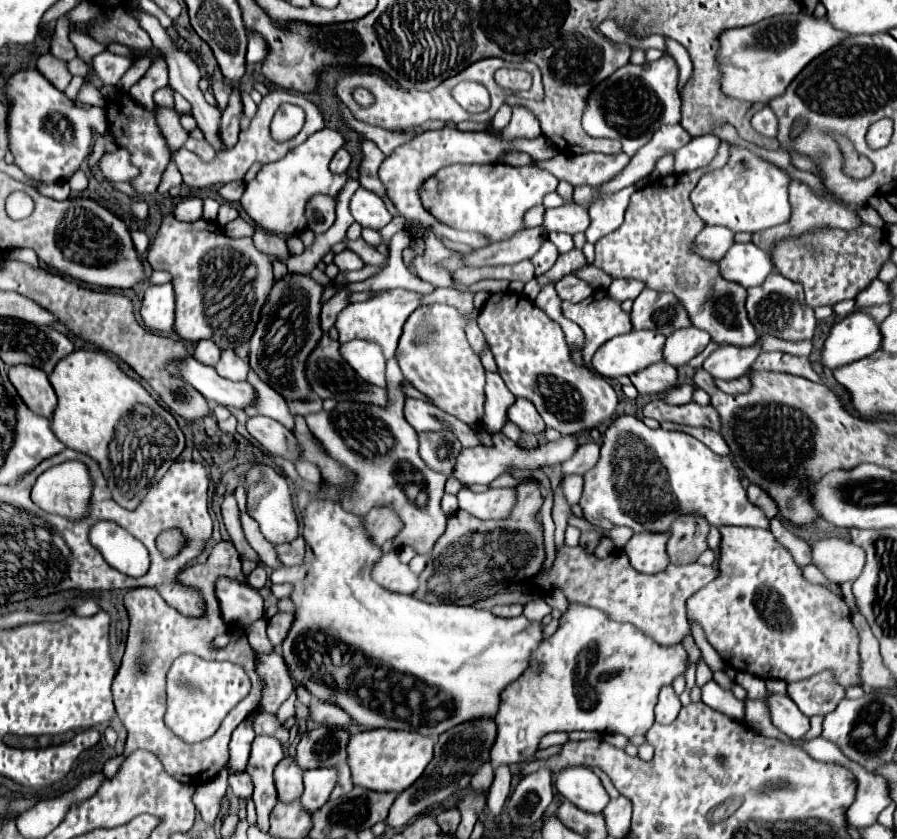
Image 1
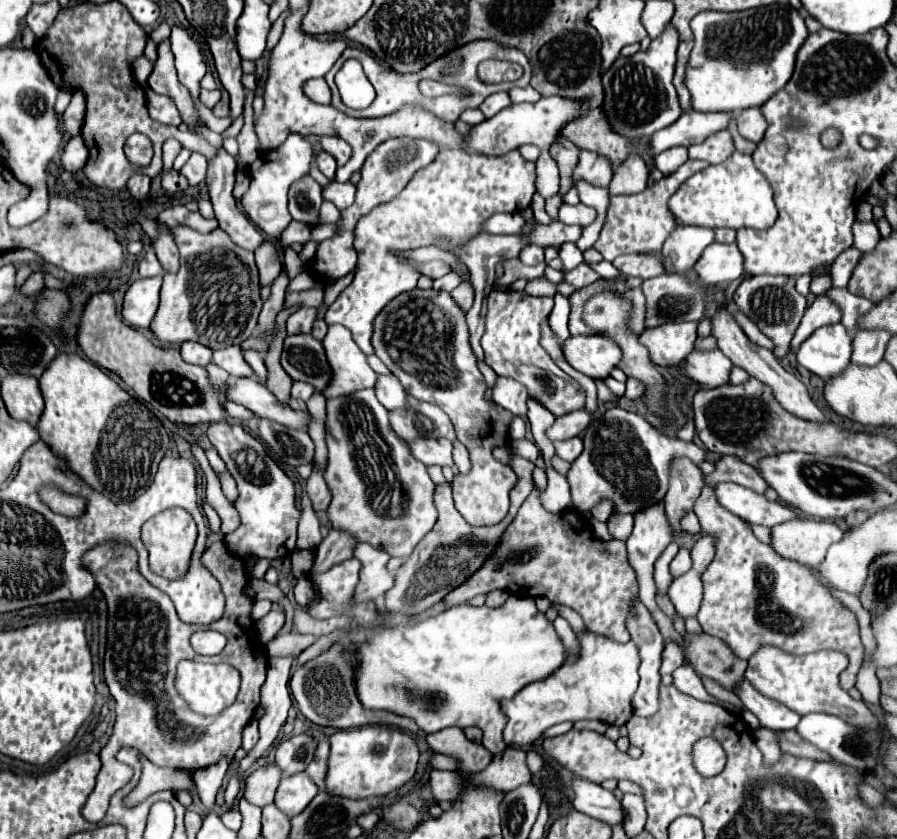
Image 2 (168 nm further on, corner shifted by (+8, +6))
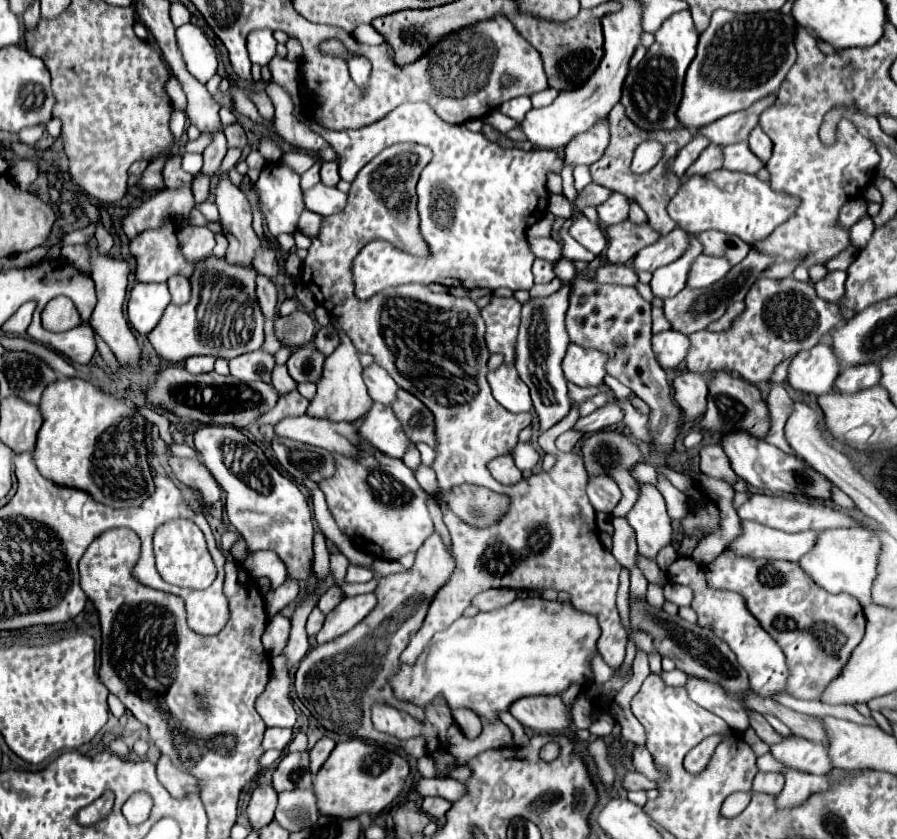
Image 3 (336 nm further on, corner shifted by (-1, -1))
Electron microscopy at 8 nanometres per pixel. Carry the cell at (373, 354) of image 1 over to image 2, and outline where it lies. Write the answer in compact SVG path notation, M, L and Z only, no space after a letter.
M330 324L322 346L332 368L332 378L326 390L322 390L322 396L326 400L348 396L364 388L374 388L376 372L368 366L366 356L352 340L350 330L338 324Z

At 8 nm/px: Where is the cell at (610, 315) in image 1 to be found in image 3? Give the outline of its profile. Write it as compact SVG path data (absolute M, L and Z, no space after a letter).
M653 307L653 313L651 315L653 315L653 333L661 333L661 331L665 331L665 329L671 327L669 321L665 319L661 307Z

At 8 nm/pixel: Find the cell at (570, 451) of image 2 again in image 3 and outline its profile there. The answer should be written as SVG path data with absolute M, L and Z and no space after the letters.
M567 431L567 433L563 433L559 439L557 439L557 447L561 449L561 451L573 451L575 449L575 445L577 445L577 441L581 439L581 433L579 431Z

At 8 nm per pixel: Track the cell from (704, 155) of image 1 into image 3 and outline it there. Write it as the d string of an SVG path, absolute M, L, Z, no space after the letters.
M735 143L735 145L723 147L723 169L757 173L761 167L763 163L751 153L747 143Z

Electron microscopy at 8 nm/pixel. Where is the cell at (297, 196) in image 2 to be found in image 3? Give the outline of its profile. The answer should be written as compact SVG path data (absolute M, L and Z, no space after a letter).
M315 165L315 167L311 167L309 171L305 171L305 173L301 175L301 189L303 189L303 191L305 191L305 189L311 189L311 187L315 187L319 181L321 181L321 177L319 177L319 167Z

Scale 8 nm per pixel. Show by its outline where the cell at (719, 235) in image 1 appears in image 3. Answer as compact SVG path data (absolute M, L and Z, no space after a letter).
M689 235L689 247L685 249L683 257L679 257L677 261L673 261L667 267L657 269L657 273L653 275L653 279L651 279L653 295L655 297L677 295L687 285L691 265L695 261L695 257L699 257L701 253L703 253L703 243L699 241L697 235Z

